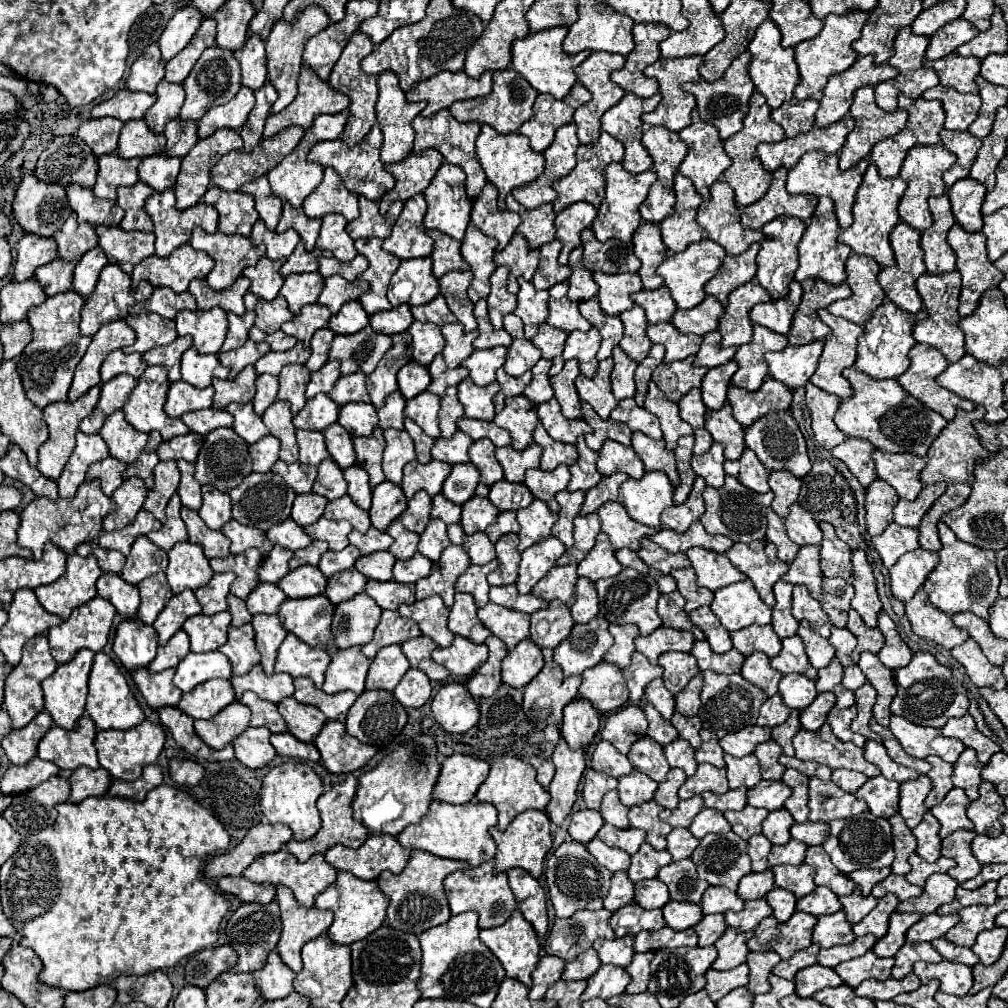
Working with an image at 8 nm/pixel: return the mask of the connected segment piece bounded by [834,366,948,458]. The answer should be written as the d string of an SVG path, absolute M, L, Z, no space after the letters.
M850 366L844 376L854 388L854 396L844 400L834 414L836 426L852 438L864 438L872 442L882 452L908 452L916 456L926 456L930 444L936 440L936 436L942 432L942 428L948 424L938 412L930 410L922 402L918 402L914 396L910 396L898 380L878 380L872 378L854 366Z

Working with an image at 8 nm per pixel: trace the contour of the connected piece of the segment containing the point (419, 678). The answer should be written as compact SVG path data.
M410 668L400 684L394 690L394 696L398 698L400 704L404 704L406 708L420 708L428 702L428 698L432 696L432 684L430 678L416 668Z

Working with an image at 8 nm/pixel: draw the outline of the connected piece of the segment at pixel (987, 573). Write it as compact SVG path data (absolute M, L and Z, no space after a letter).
M944 522L938 524L938 532L940 532L940 540L942 540L942 550L938 552L940 564L924 582L924 590L930 598L930 602L944 614L972 612L978 618L988 620L990 606L998 598L998 584L1000 584L994 552L982 550L982 548L966 544L966 542L958 542L954 532Z

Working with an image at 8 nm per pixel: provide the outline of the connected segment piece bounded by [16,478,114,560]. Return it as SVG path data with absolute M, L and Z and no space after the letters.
M98 478L84 482L72 500L64 500L64 498L48 500L44 496L36 498L20 514L20 526L16 532L18 544L22 548L30 548L32 556L36 560L42 556L42 548L44 548L46 540L58 544L64 552L70 554L76 550L76 546L80 542L98 542L98 534L102 530L102 520L110 512L114 512L114 500L102 492Z

